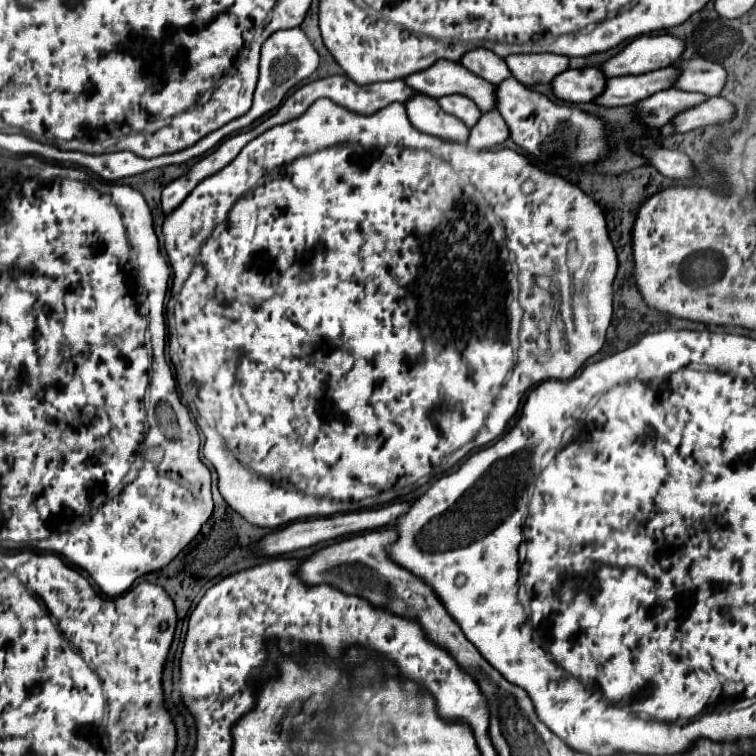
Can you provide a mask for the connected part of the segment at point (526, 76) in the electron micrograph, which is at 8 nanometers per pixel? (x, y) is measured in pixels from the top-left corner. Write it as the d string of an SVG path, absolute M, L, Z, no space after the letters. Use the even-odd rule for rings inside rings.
M540 53L540 55L512 55L506 57L512 75L526 87L538 83L552 83L552 79L568 69L570 57Z

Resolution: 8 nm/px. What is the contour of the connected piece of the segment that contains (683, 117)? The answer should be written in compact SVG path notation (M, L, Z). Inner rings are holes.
M710 97L704 105L692 107L680 115L676 115L672 119L672 125L676 127L678 133L686 133L698 127L706 127L706 125L722 125L732 121L736 115L736 107L734 103L730 103L728 99L722 97Z

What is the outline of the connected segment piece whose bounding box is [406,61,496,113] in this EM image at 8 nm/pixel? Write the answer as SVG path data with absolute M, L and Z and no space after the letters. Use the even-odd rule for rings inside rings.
M436 61L426 71L406 77L406 83L434 99L454 93L466 95L478 105L482 113L488 109L496 109L496 87L464 69L460 63Z

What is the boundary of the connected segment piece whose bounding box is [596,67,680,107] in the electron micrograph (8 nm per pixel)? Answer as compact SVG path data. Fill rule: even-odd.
M664 67L664 69L644 73L644 75L610 77L606 81L604 93L596 99L596 103L606 105L606 107L638 103L638 101L642 101L642 99L658 93L658 91L674 87L676 73L680 73L680 69Z

